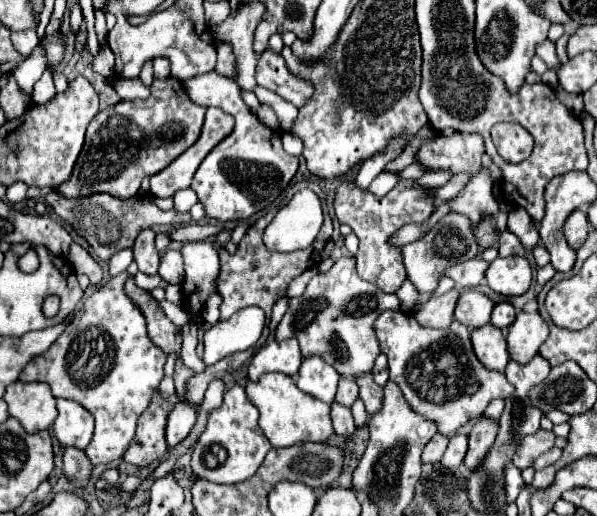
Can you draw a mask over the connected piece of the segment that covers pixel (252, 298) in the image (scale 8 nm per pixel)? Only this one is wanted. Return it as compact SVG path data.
M276 204L270 206L244 234L242 242L238 244L236 254L228 254L226 250L218 250L220 254L220 278L218 278L218 292L222 296L222 306L220 306L220 320L228 320L232 314L236 314L238 310L246 308L246 306L260 306L266 314L266 332L264 338L268 338L270 330L270 314L272 314L272 306L278 298L286 296L288 284L300 276L304 270L312 268L314 264L318 264L318 254L320 250L316 248L316 244L308 246L306 250L298 250L296 254L280 254L280 252L270 252L266 250L264 242L262 242L262 234L264 228L270 224L274 212L276 212Z

